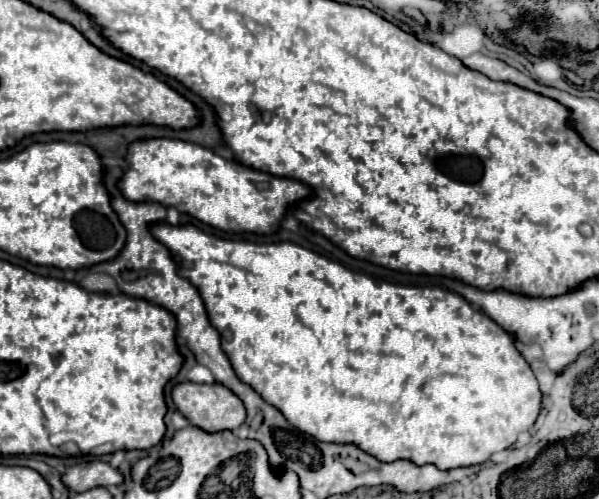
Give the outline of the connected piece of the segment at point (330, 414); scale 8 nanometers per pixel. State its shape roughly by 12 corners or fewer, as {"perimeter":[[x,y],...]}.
{"perimeter":[[153,225],[319,441],[481,465],[543,393],[441,287]]}

